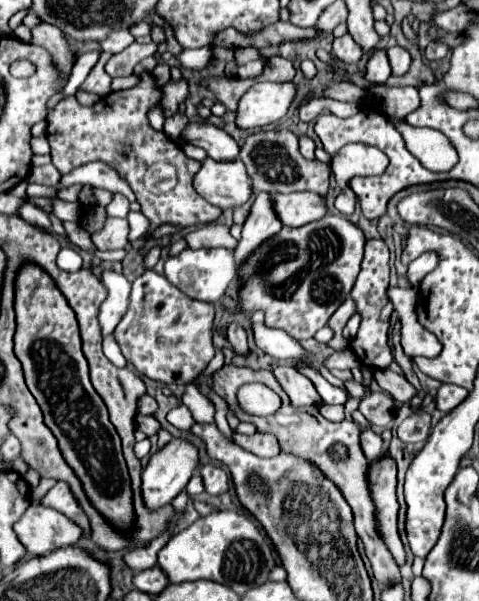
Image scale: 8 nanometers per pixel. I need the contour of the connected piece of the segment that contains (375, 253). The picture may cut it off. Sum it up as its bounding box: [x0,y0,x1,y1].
[351,238,393,370]

